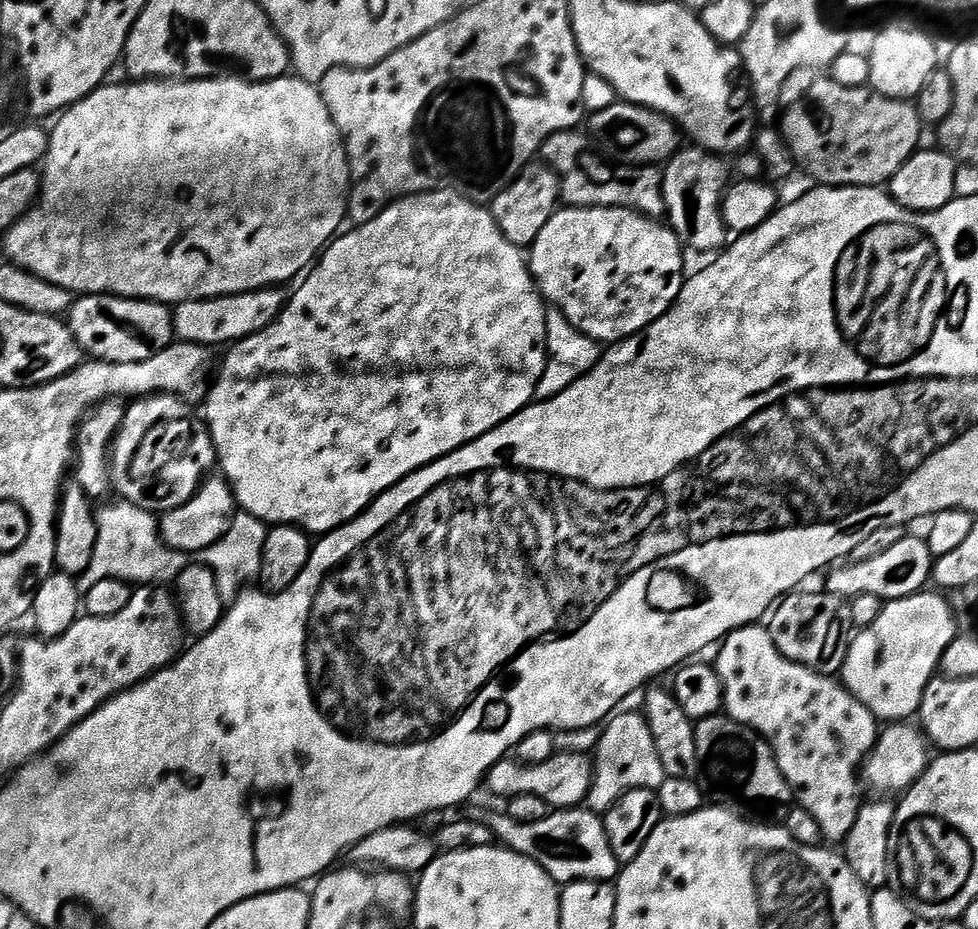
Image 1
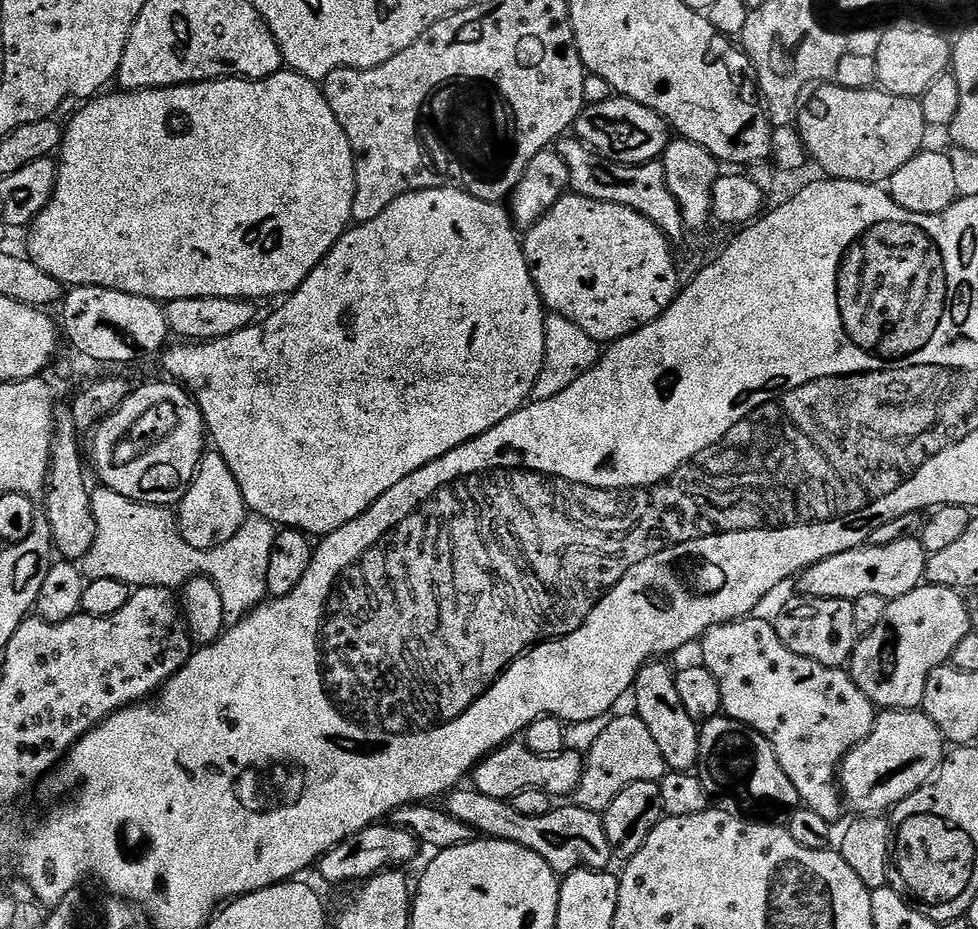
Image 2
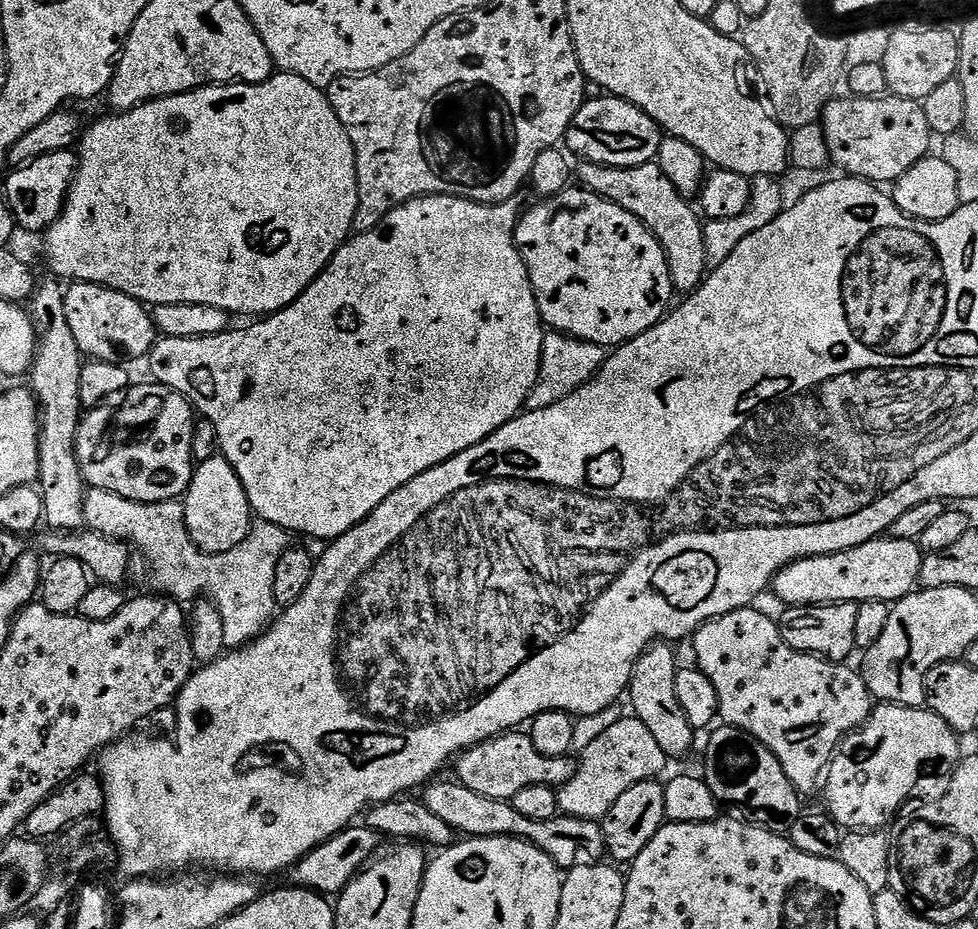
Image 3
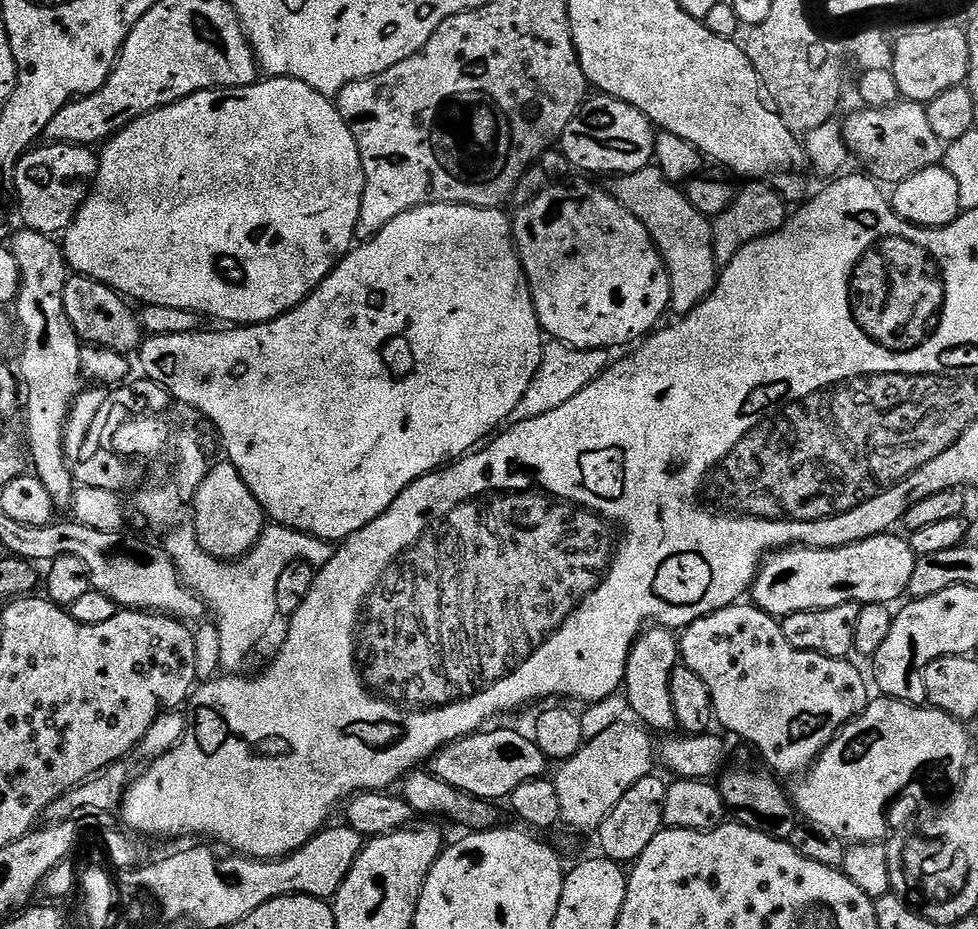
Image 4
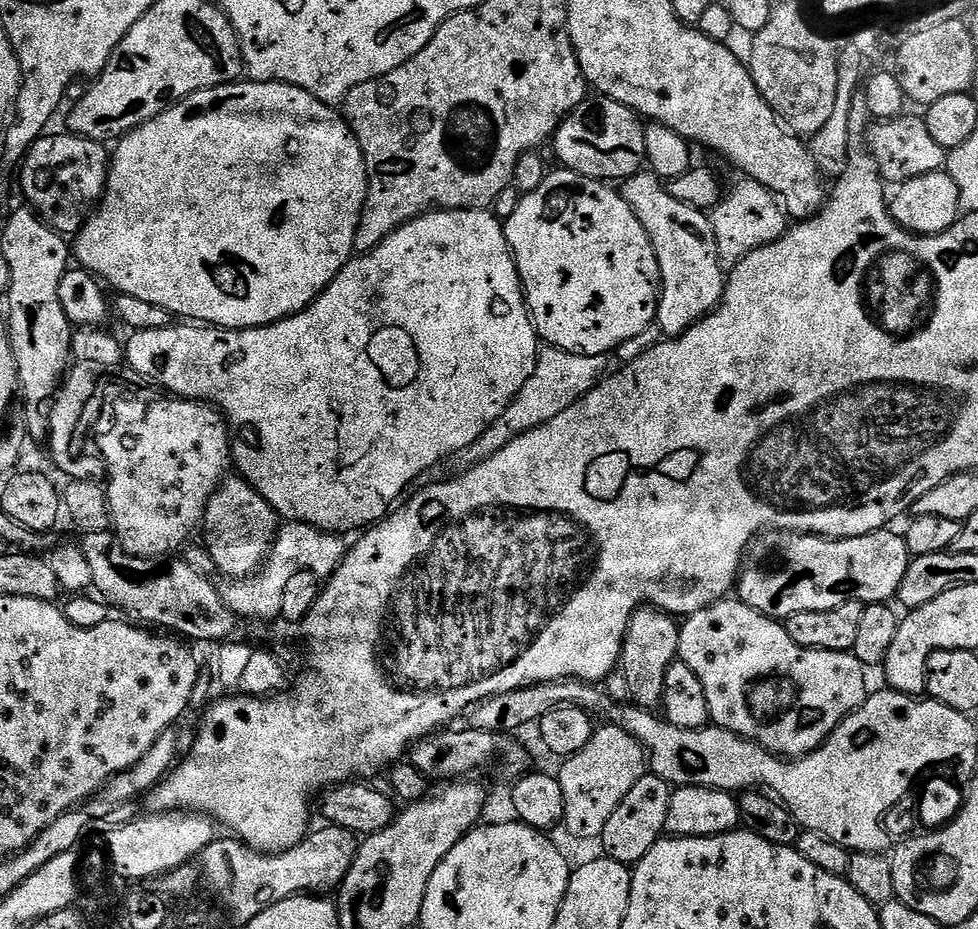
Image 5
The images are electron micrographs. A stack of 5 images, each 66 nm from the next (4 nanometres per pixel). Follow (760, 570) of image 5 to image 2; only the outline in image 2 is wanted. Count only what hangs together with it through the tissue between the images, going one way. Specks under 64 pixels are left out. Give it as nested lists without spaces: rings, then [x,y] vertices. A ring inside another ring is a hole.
[[[918,538],[890,542],[886,546],[861,546],[842,554],[834,554],[814,566],[810,566],[799,577],[798,583],[808,596],[834,598],[835,600],[857,600],[862,594],[878,594],[888,601],[910,594],[924,580],[924,571],[929,555]]]

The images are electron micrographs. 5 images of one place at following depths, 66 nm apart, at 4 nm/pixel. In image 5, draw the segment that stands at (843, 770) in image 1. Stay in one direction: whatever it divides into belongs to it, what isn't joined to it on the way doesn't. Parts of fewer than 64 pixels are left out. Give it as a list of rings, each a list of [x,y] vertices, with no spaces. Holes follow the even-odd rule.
[[[725,598],[716,604],[711,604],[708,608],[703,608],[687,617],[679,625],[680,629],[680,650],[678,655],[679,663],[690,666],[694,674],[698,674],[698,682],[702,682],[702,690],[706,690],[706,702],[710,706],[710,720],[715,727],[725,728],[734,734],[744,737],[746,740],[755,740],[757,744],[774,753],[776,756],[785,758],[795,758],[805,756],[816,751],[821,744],[827,740],[830,733],[838,727],[851,712],[864,705],[865,700],[870,695],[868,680],[864,677],[865,665],[860,663],[860,659],[853,656],[851,652],[831,652],[830,650],[810,650],[798,646],[794,638],[784,628],[779,620],[771,620],[769,616],[763,616],[758,610],[754,610],[750,605],[744,604],[738,598]]]

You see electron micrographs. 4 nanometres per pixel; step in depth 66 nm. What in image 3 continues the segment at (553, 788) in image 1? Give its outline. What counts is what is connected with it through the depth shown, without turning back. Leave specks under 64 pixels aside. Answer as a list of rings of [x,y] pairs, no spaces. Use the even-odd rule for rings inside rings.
[[[509,730],[503,736],[495,736],[493,740],[483,740],[472,748],[466,748],[455,757],[455,779],[466,785],[474,794],[482,794],[486,798],[498,798],[511,801],[518,790],[526,790],[526,786],[542,786],[561,789],[570,778],[574,778],[577,761],[571,755],[543,756],[538,754],[531,735],[520,730]]]

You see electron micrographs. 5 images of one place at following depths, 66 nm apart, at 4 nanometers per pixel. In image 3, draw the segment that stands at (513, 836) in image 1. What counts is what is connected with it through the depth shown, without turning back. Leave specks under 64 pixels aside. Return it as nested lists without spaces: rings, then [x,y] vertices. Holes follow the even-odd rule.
[[[444,778],[429,783],[423,789],[422,799],[426,810],[430,810],[446,822],[461,837],[475,838],[477,836],[516,836],[520,840],[529,840],[538,850],[550,854],[550,858],[561,870],[575,868],[581,862],[591,861],[605,855],[604,830],[597,821],[583,820],[557,814],[554,819],[538,822],[530,818],[522,818],[511,803],[498,798],[486,798],[482,794],[474,794],[466,785],[459,782],[447,784]]]

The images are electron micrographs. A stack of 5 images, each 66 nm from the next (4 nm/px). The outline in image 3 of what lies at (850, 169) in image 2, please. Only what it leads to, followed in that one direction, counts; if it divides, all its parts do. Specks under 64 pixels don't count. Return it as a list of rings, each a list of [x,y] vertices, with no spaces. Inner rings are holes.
[[[891,94],[861,100],[840,99],[833,98],[825,105],[822,127],[831,163],[844,171],[841,173],[888,186],[933,151],[934,137],[921,101]]]

